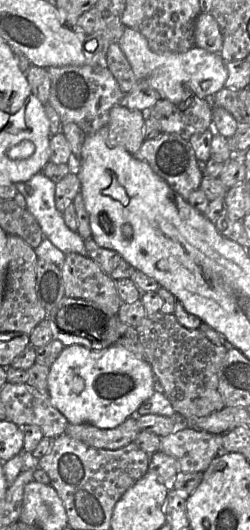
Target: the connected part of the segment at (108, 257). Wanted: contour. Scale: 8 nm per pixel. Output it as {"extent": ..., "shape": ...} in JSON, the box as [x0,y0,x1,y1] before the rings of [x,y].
{"extent":[84,237,135,280],"shape":[[[90,237],[84,241],[88,256],[112,279],[119,280],[133,275],[135,268],[114,250],[100,247]]]}

